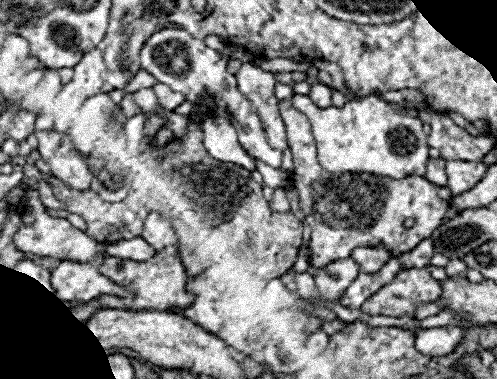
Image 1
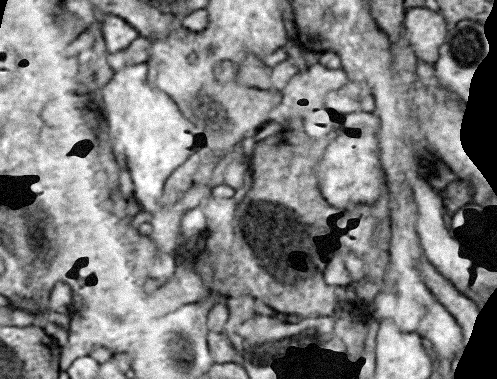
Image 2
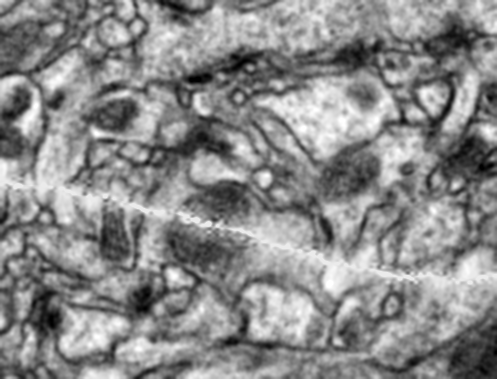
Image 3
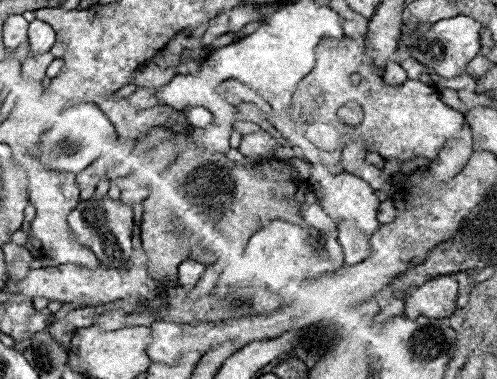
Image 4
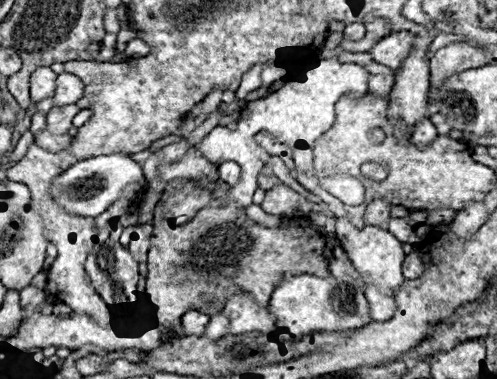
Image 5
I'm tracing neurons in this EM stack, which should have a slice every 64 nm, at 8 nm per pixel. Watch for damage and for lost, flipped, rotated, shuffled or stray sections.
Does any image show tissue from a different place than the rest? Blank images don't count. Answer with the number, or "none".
none

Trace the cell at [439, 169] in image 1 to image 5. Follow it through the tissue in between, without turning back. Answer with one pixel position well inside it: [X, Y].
[380, 85]

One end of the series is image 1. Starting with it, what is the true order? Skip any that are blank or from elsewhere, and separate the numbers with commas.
1, 3, 2, 4, 5

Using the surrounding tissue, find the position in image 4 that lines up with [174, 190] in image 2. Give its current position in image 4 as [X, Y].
[225, 90]

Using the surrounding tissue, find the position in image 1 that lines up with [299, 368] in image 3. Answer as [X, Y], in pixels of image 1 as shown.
[225, 364]

